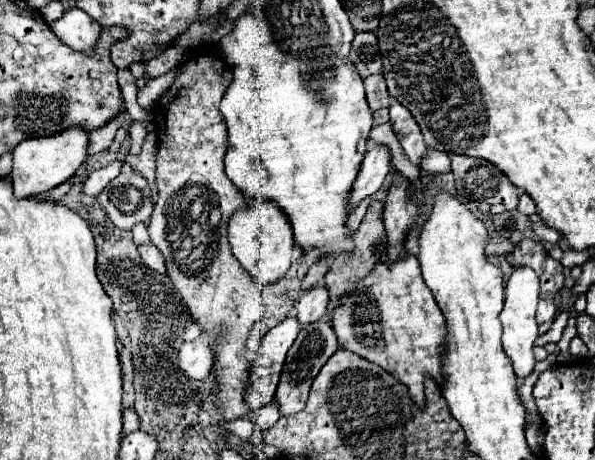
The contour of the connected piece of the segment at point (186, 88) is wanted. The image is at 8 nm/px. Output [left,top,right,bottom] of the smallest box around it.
[148,51,264,421]

